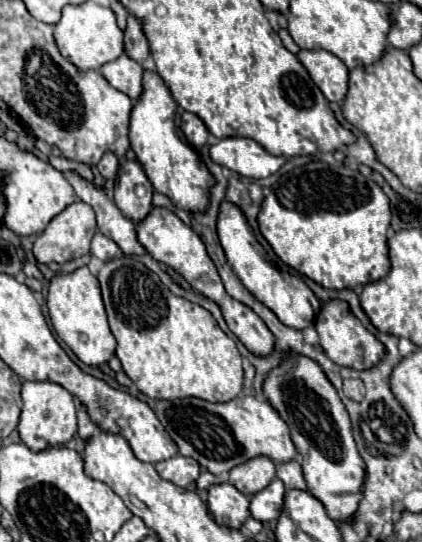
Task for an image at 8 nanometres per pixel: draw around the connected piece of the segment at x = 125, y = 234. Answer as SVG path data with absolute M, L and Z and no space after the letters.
M67 172L65 176L71 182L71 186L75 188L77 198L93 208L93 212L97 216L97 230L101 234L115 240L115 244L123 250L125 256L135 256L135 254L143 256L143 254L147 254L147 250L137 240L135 224L119 212L119 208L113 204L111 198L107 198L107 194L101 188L93 186L91 182L83 180L77 174Z

